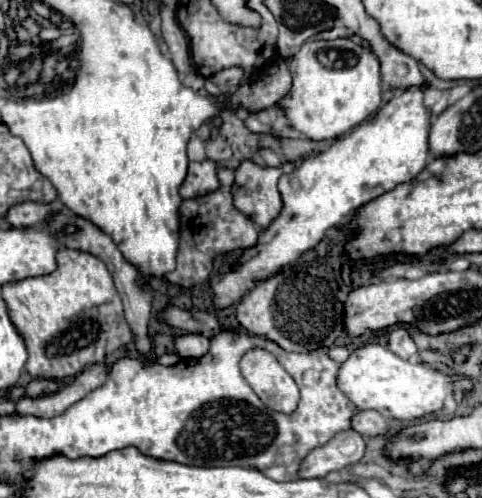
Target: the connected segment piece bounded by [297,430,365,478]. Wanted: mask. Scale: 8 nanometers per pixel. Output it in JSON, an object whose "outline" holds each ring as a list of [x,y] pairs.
{"outline":[[[345,430],[333,436],[329,444],[323,444],[321,448],[315,448],[305,456],[301,462],[301,472],[297,472],[299,478],[323,478],[333,470],[347,468],[361,460],[365,452],[365,440],[353,432]]]}

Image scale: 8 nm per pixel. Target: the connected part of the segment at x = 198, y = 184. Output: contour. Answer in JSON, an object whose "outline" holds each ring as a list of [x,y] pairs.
{"outline":[[[211,160],[205,162],[189,162],[189,172],[185,182],[181,184],[181,198],[189,200],[189,198],[197,198],[197,196],[205,196],[205,192],[215,192],[219,188],[219,180],[217,180],[217,166]]]}

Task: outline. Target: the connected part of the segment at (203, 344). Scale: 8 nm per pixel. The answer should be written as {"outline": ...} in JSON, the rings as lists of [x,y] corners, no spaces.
{"outline":[[[179,334],[173,338],[173,344],[181,358],[201,358],[209,350],[209,340],[199,334]]]}

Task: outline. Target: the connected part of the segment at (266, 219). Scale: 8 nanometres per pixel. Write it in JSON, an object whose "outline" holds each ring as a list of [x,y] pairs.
{"outline":[[[245,160],[235,170],[233,206],[249,216],[257,228],[265,230],[281,214],[283,202],[277,190],[277,180],[283,172],[294,170],[295,164],[285,162],[281,168],[261,168]]]}

